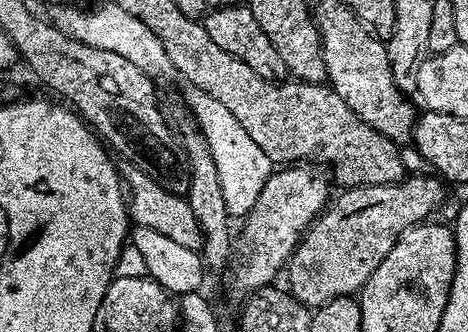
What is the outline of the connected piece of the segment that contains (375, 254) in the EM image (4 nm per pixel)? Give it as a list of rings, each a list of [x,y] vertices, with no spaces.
[[[409,174],[405,179],[396,180],[393,184],[368,184],[344,189],[340,193],[342,196],[338,200],[336,197],[309,225],[305,235],[297,241],[297,248],[289,257],[287,265],[287,273],[289,272],[287,291],[311,310],[340,296],[360,293],[367,278],[375,274],[379,262],[383,262],[383,258],[391,254],[391,246],[395,246],[397,239],[414,224],[428,221],[432,217],[429,215],[444,202],[446,185],[436,175],[428,175]]]

